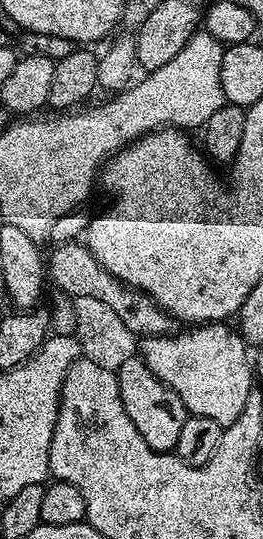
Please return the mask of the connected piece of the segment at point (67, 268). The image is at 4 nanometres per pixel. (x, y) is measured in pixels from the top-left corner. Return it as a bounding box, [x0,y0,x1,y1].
[46,241,174,337]

